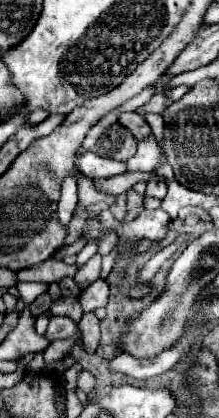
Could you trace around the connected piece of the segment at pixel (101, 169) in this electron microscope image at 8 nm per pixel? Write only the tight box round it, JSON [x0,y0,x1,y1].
[77,151,125,179]

